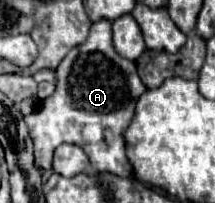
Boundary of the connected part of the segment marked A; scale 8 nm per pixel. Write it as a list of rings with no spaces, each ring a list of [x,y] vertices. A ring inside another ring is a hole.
[[[108,19],[92,23],[90,35],[82,45],[76,45],[56,69],[56,93],[42,101],[40,109],[26,115],[30,137],[34,141],[34,161],[40,169],[52,167],[52,153],[60,143],[74,143],[82,147],[90,165],[98,173],[114,173],[118,177],[132,177],[132,167],[124,149],[124,127],[134,115],[136,99],[146,91],[136,73],[136,65],[122,59],[112,47],[112,27]],[[86,123],[100,123],[102,141],[88,143],[82,137]]]

